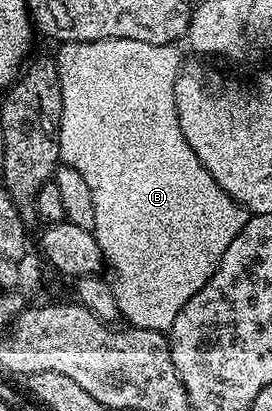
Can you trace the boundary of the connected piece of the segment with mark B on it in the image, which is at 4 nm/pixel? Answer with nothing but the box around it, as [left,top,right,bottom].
[53,38,249,333]

